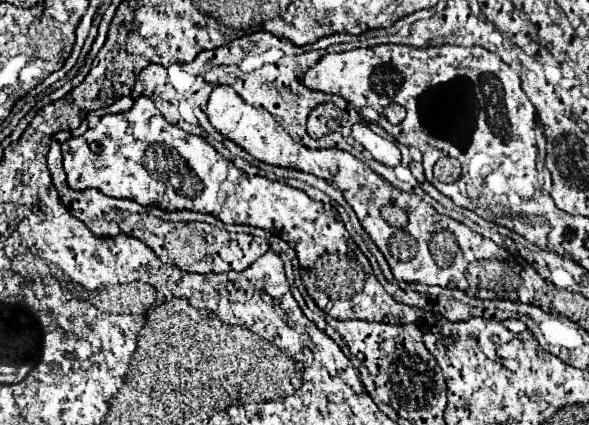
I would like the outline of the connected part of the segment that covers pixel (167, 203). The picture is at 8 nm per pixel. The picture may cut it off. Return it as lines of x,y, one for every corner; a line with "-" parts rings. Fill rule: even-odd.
139,97
135,101
135,105
131,107
131,111
127,113
119,113
119,115
105,115
101,117
101,121
97,123
95,129
87,129
81,137
75,137
75,139
69,139
63,143
63,167
65,167
65,173
67,173
67,183
71,189
75,191
83,191
83,189
97,189
109,197
117,197
117,199
131,199
131,201
137,201
141,205
153,205
153,207
161,207
163,211
183,211
183,209
189,209
189,211
199,211
199,213
209,213
217,219
221,219
223,223
243,223
243,225
253,225
253,227
261,227
265,231
271,231
275,233
277,237
281,237
283,241
289,243
289,247
295,249
297,253
297,259
299,259
299,265
301,265
301,279
303,279
303,285
309,293
309,297
313,297
313,301
317,303
317,307
321,311
325,311
327,315
331,315
333,319
339,319
339,321
347,321
347,319
363,319
363,321
379,321
379,323
393,323
393,325
401,325
401,315
403,315
403,307
399,303
395,303
393,299
389,299
389,295
385,293
383,285
377,281
377,277
373,275
373,269
367,261
367,257
359,251
359,247
355,245
355,241
351,239
351,235
345,231
343,227
343,221
341,221
341,215
337,213
337,209
333,209
331,205
325,205
325,203
319,203
319,201
313,201
305,191
299,191
299,189
293,189
285,183
279,183
279,181
269,181
265,177
259,177
259,175
245,175
241,169
237,169
229,159
225,159
221,153
217,153
205,139
201,137
195,137
195,135
189,135
185,133
183,129
177,129
175,125
167,123
165,117
159,113
159,109
155,107
155,103
149,99
149,97
-
97,145
103,145
103,149
99,151

